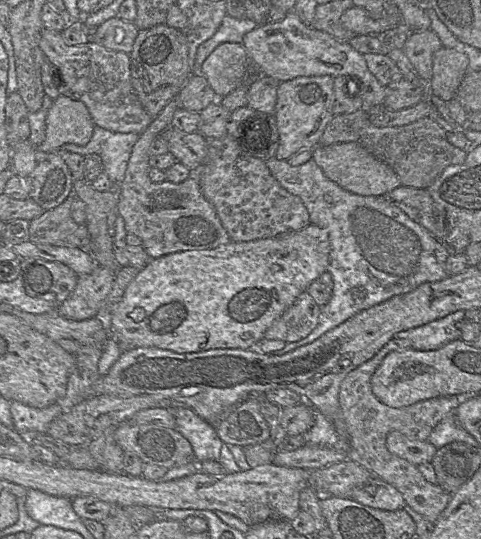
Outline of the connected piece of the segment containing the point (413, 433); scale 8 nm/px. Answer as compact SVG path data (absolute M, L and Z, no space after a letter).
M393 337L373 357L351 370L343 379L339 390L339 402L349 433L347 458L367 469L372 476L395 487L402 494L406 505L435 523L447 507L452 494L438 484L426 481L416 465L392 454L386 447L386 439L389 432L399 431L409 439L427 440L434 427L459 406L461 399L436 397L402 408L393 408L382 403L372 392L372 375L387 354L409 348L413 348L410 340Z

